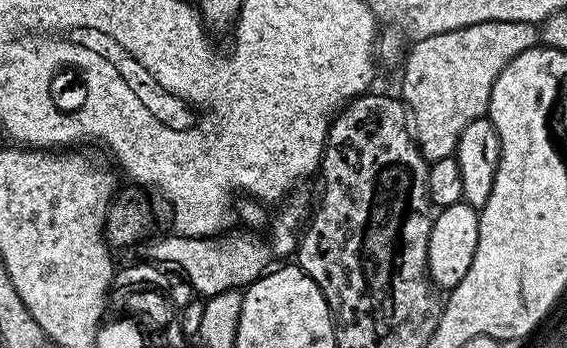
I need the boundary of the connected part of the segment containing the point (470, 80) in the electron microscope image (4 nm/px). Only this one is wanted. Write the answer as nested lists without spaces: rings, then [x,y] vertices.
[[[487,21],[474,27],[462,27],[458,31],[446,31],[442,35],[421,37],[409,53],[407,50],[402,61],[404,78],[400,81],[400,89],[404,92],[402,100],[414,126],[416,144],[420,146],[420,154],[424,156],[425,161],[429,163],[441,161],[455,154],[462,131],[466,131],[470,123],[487,114],[492,88],[500,72],[515,57],[522,55],[522,51],[537,48],[536,32],[537,26],[531,25],[529,21],[526,23]]]

